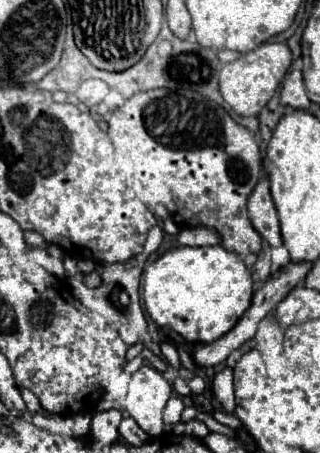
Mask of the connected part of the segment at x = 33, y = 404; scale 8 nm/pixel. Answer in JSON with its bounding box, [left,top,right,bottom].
[20,388,48,414]

